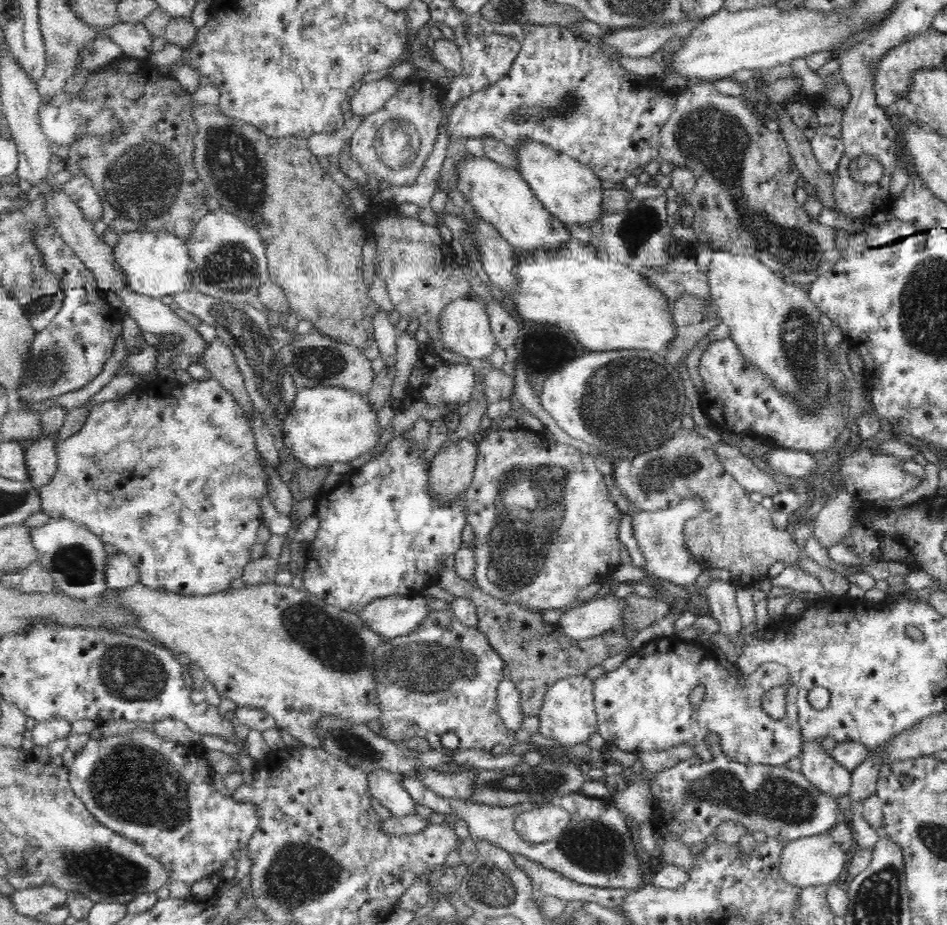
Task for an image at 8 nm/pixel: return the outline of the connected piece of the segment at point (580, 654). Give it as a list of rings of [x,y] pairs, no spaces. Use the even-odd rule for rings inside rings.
[[[442,566],[441,578],[438,585],[449,594],[457,597],[468,597],[474,600],[478,606],[482,602],[482,614],[490,612],[486,620],[479,620],[478,629],[482,631],[490,645],[502,655],[506,663],[510,679],[520,689],[520,701],[522,709],[526,713],[521,730],[528,732],[539,731],[540,721],[538,714],[542,710],[546,692],[562,678],[570,675],[581,675],[588,672],[588,668],[602,664],[606,658],[624,651],[632,644],[632,637],[620,631],[604,633],[600,636],[575,639],[570,637],[561,626],[549,624],[544,620],[542,612],[530,612],[528,608],[522,608],[520,603],[514,602],[514,608],[510,604],[502,606],[502,599],[492,596],[482,590],[474,581],[464,580],[452,568]],[[514,630],[514,632],[512,632]]]

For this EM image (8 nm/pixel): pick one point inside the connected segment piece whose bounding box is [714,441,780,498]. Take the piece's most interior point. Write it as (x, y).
(753, 479)

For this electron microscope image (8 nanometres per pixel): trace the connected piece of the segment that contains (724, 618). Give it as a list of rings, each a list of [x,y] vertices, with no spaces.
[[[714,578],[704,589],[709,602],[710,614],[718,622],[719,632],[731,640],[734,640],[744,627],[736,602],[736,590],[739,587],[740,584],[732,580],[726,582]]]

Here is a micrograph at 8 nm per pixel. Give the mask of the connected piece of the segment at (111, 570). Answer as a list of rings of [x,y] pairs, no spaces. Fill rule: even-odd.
[[[124,553],[110,554],[108,568],[106,568],[106,581],[111,590],[126,590],[132,584],[138,584],[140,569],[134,565],[131,558]]]

